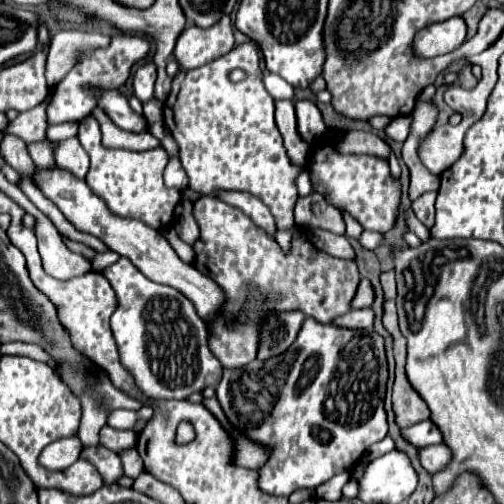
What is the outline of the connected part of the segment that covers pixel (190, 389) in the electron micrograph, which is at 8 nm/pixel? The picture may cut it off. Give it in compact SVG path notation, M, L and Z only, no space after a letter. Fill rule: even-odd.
M121 257L117 263L103 271L113 291L117 293L119 307L111 317L111 331L115 331L115 341L119 345L121 363L135 377L139 389L149 399L187 399L195 391L205 387L217 387L221 379L221 363L209 351L207 345L207 323L201 321L193 303L173 287L165 287L149 281L129 259Z

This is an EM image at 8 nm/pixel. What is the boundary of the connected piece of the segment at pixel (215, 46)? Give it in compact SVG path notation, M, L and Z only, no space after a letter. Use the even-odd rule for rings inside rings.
M227 15L221 17L221 21L217 21L217 25L211 25L209 29L197 29L195 25L185 27L177 39L173 55L179 61L181 69L195 69L229 53L233 45L233 27Z

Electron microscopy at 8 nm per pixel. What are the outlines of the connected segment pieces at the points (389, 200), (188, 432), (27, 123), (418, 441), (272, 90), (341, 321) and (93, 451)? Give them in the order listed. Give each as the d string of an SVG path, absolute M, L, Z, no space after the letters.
M321 139L315 143L307 169L313 189L337 209L349 211L363 229L387 233L397 223L401 209L401 183L391 177L387 161L369 155L341 155L335 151L333 143Z
M183 421L181 422L176 431L175 441L178 444L186 444L191 442L195 438L195 430L191 423Z
M52 92L45 100L33 109L19 113L13 121L9 121L5 135L17 135L25 143L35 143L45 139L45 129L48 127L46 109L51 99Z
M427 419L421 421L417 425L411 425L407 429L401 429L401 437L415 445L415 447L425 447L425 445L435 445L435 443L443 443L443 437L439 433L439 429Z
M273 73L263 75L263 85L273 99L291 99L293 97L293 87L285 79L281 79Z
M371 309L349 311L341 317L337 317L337 321L333 321L333 325L341 325L343 329L369 329L373 325L373 311Z
M97 445L97 447L85 447L81 457L87 457L95 467L97 471L101 473L103 477L103 483L111 485L115 483L119 477L123 477L123 469L121 469L121 459L117 453L105 449L103 445Z

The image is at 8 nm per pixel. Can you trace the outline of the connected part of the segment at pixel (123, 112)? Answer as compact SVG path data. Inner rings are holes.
M117 89L111 91L101 91L99 99L99 107L113 119L113 123L117 123L121 129L131 131L131 133L143 133L147 131L147 119L143 115L137 115L129 103L127 97L121 95Z

